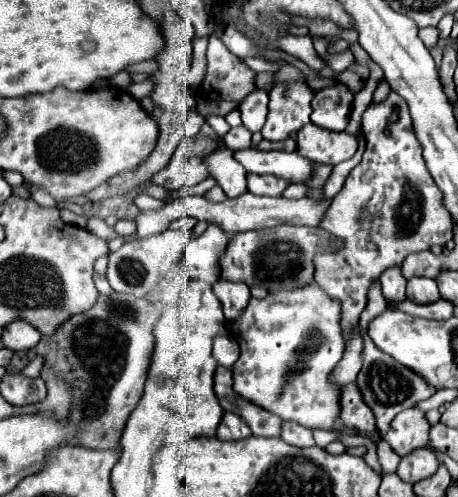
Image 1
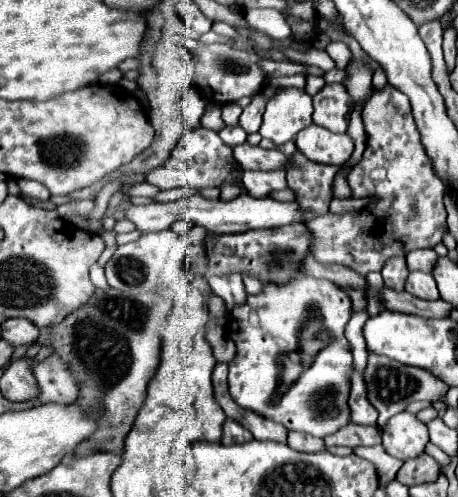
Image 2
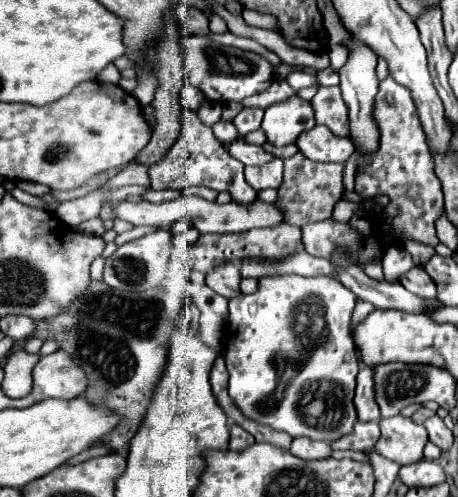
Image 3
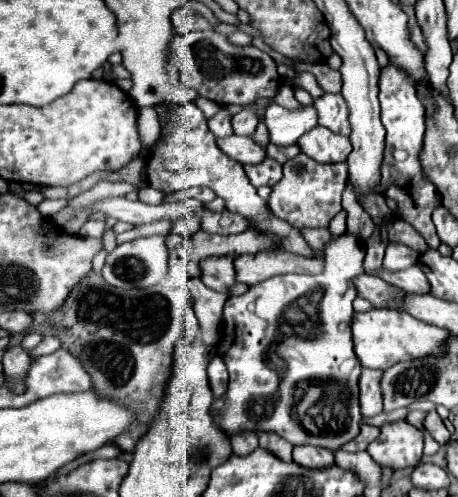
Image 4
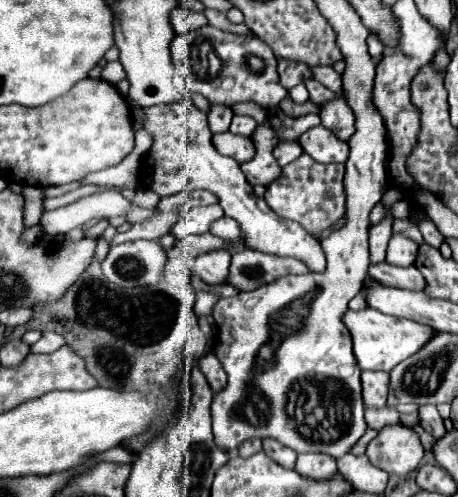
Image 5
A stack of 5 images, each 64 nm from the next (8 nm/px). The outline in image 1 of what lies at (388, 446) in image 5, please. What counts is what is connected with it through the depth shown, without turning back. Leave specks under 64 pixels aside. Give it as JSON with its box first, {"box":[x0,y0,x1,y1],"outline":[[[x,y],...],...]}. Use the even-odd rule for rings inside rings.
{"box":[384,408,430,456],"outline":[[[408,408],[396,414],[390,430],[384,434],[384,440],[398,456],[406,456],[428,444],[428,432],[430,422],[424,418],[424,412],[418,408]]]}

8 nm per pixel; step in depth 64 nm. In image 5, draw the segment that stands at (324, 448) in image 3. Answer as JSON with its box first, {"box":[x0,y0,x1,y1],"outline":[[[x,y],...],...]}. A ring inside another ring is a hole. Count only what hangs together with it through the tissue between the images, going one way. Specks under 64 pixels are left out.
{"box":[296,454,338,480],"outline":[[[298,454],[296,472],[308,480],[330,480],[338,474],[336,460],[326,454]]]}

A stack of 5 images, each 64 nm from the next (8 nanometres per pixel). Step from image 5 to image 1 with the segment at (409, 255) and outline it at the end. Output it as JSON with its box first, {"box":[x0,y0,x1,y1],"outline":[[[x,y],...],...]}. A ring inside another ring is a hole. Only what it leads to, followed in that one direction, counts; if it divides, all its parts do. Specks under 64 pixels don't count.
{"box":[380,268,406,304],"outline":[[[388,268],[382,272],[380,276],[382,282],[382,292],[388,300],[388,304],[396,304],[400,300],[404,300],[404,288],[406,288],[406,278],[402,276],[400,268]]]}

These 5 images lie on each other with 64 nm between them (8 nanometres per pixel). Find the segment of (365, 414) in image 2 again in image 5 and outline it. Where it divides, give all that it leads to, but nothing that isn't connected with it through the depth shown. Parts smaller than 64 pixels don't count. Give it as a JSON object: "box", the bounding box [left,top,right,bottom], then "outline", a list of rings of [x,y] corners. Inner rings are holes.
{"box":[362,372,388,408],"outline":[[[362,372],[362,394],[366,408],[384,408],[388,398],[388,372]]]}

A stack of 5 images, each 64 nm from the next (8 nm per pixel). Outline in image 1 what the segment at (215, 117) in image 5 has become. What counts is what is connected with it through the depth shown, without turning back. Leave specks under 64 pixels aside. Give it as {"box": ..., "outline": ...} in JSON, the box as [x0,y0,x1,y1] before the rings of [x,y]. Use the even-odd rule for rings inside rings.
{"box":[222,126,252,150],"outline":[[[240,126],[240,128],[230,128],[230,132],[224,134],[222,140],[230,150],[240,150],[240,148],[250,146],[250,136],[252,136],[252,132],[248,132],[248,128]]]}

